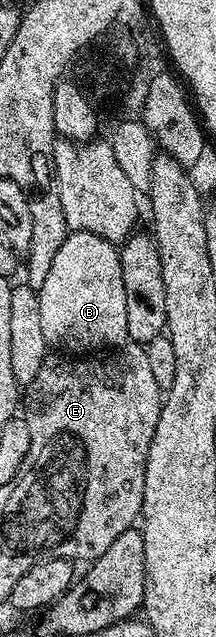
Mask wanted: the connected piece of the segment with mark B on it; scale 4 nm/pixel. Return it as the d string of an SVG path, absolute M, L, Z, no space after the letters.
M71 231L58 248L53 267L37 294L42 332L50 346L70 352L96 352L127 341L126 290L120 252L115 243L104 237Z

